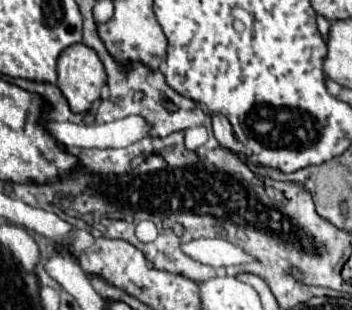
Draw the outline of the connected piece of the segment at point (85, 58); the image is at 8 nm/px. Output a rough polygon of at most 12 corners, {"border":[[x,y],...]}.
{"border":[[84,43],[58,57],[56,85],[74,113],[86,113],[106,83]]}

